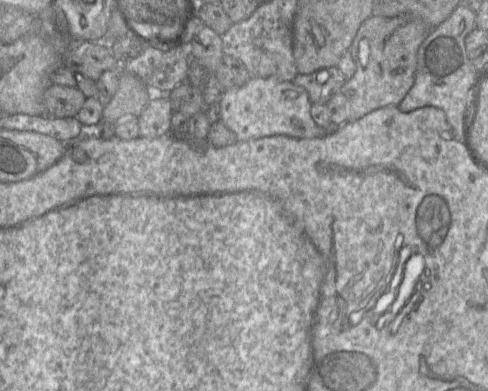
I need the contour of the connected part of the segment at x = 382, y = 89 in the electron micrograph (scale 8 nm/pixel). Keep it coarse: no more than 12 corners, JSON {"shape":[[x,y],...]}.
{"shape":[[371,16],[348,49],[347,122],[398,106],[434,28]]}

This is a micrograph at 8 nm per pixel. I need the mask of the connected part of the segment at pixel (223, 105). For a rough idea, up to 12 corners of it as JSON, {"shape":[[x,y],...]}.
{"shape":[[250,78],[222,92],[219,121],[237,141],[332,133],[304,88]]}

